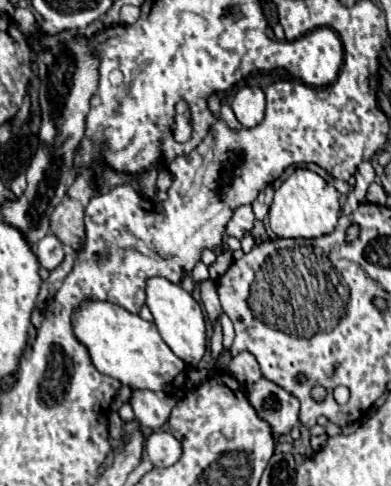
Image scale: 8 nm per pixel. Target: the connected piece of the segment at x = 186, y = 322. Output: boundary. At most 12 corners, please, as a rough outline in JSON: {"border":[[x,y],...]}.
{"border":[[162,276],[146,280],[146,306],[188,366],[206,352],[200,304]]}

